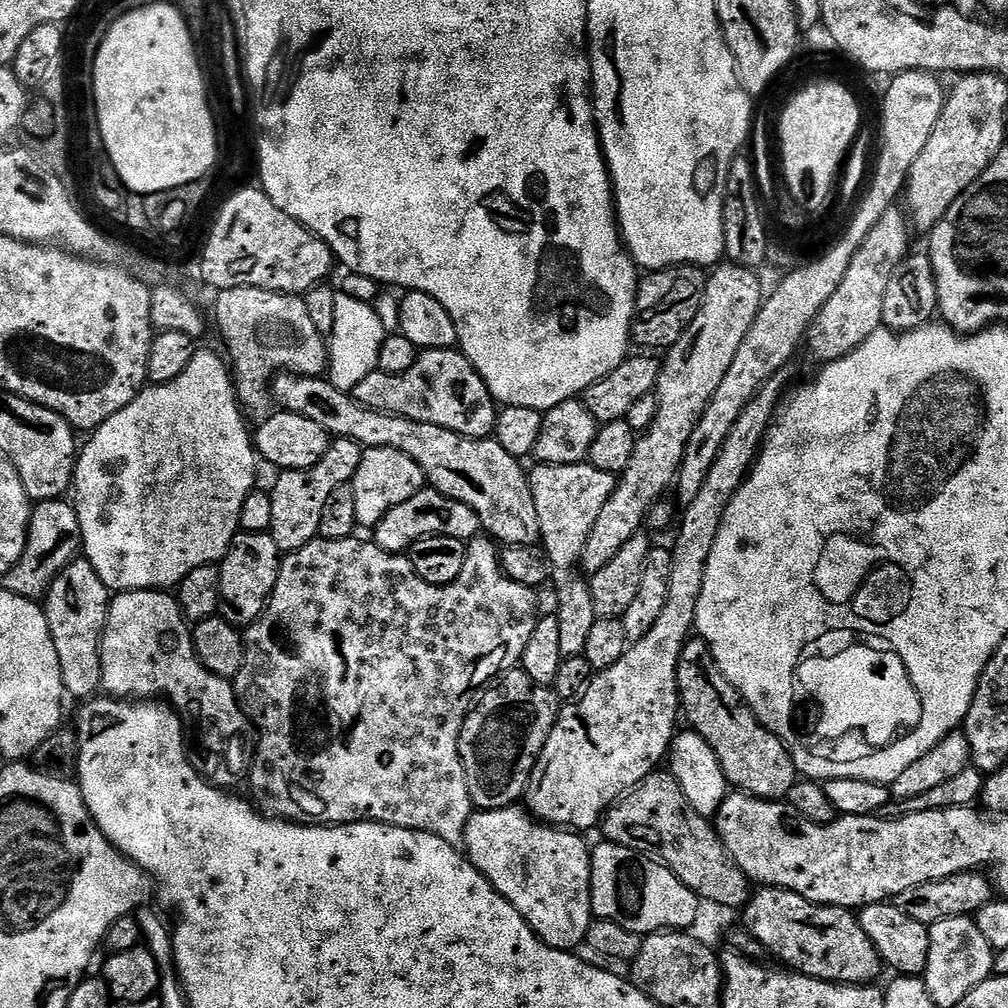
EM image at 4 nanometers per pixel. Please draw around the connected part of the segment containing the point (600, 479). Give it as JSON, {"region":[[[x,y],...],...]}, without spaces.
{"region":[[[587,462],[570,466],[537,463],[535,467],[531,469],[528,481],[534,494],[534,506],[538,506],[542,551],[552,567],[551,583],[556,583],[554,615],[558,618],[562,654],[565,657],[582,656],[586,638],[598,617],[589,581],[576,580],[576,572],[580,568],[586,538],[590,530],[594,530],[594,522],[598,522],[598,514],[602,514],[602,506],[606,506],[618,480]]]}

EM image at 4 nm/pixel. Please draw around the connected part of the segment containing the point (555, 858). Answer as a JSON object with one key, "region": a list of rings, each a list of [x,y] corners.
{"region":[[[520,806],[489,808],[473,811],[468,819],[464,835],[463,851],[484,877],[522,914],[522,918],[534,930],[542,943],[563,952],[572,952],[588,938],[588,928],[594,919],[592,914],[592,854],[589,845],[584,845],[583,835],[572,830],[541,824]]]}

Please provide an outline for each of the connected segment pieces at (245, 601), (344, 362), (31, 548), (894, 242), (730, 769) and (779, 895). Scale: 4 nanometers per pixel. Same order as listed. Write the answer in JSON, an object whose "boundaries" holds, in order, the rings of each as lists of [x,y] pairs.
{"boundaries":[[[[241,531],[232,540],[220,569],[220,611],[219,615],[235,628],[244,630],[253,624],[264,612],[274,586],[278,582],[282,553],[278,542],[268,532]]],[[[343,290],[334,298],[334,328],[328,341],[328,371],[326,378],[338,390],[352,392],[358,382],[378,371],[378,354],[386,333],[396,334],[400,330],[400,296],[395,291],[384,290],[376,300],[376,312],[364,300],[351,296]]],[[[67,499],[41,500],[32,509],[32,517],[28,523],[28,545],[18,558],[18,562],[2,578],[2,586],[10,590],[10,594],[18,594],[27,600],[37,602],[47,597],[54,578],[71,560],[77,559],[81,551],[80,527],[78,514]]],[[[893,206],[890,210],[886,210],[886,214],[882,214],[882,218],[878,218],[878,222],[874,226],[874,230],[870,230],[868,237],[862,242],[862,246],[854,254],[854,258],[850,262],[850,270],[846,270],[846,278],[842,278],[842,286],[838,286],[838,290],[834,290],[834,294],[830,294],[830,302],[826,302],[822,306],[822,310],[816,315],[816,321],[812,323],[806,337],[806,350],[814,359],[820,360],[821,365],[831,364],[833,360],[840,360],[846,354],[850,354],[858,346],[862,346],[862,342],[866,342],[866,338],[870,338],[875,332],[881,331],[882,328],[882,302],[886,298],[886,286],[890,286],[890,278],[894,278],[894,270],[898,270],[898,266],[903,262],[905,256],[909,255],[908,248],[908,224],[910,228],[910,220],[907,215],[904,216],[899,212],[899,207]]],[[[689,638],[685,642],[678,658],[676,681],[682,716],[688,719],[687,727],[710,742],[710,750],[718,754],[718,766],[722,766],[722,774],[729,785],[735,791],[747,792],[760,800],[783,801],[798,779],[788,746],[760,723],[730,678],[718,670],[708,643],[699,638]]],[[[761,887],[751,893],[750,899],[742,909],[743,927],[753,940],[760,943],[765,953],[777,956],[785,969],[815,980],[825,980],[828,984],[872,984],[880,976],[882,961],[878,950],[866,932],[862,930],[859,919],[849,909],[832,908],[829,904],[811,904],[806,898],[788,892],[785,888]]]]}

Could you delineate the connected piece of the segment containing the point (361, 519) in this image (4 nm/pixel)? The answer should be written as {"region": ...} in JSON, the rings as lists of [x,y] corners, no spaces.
{"region":[[[366,448],[362,454],[362,462],[358,462],[358,470],[351,483],[356,500],[358,525],[361,529],[375,529],[382,517],[394,510],[394,506],[402,506],[402,502],[414,498],[426,486],[424,471],[414,458],[402,454],[402,450],[393,448]]]}

